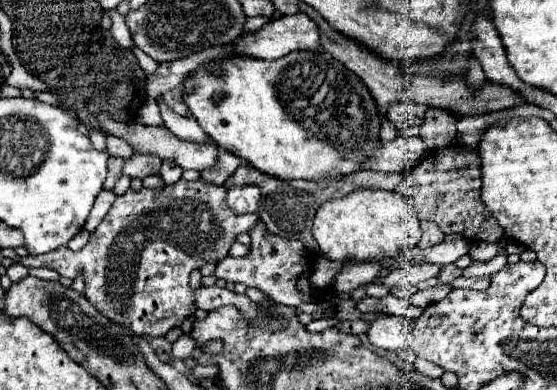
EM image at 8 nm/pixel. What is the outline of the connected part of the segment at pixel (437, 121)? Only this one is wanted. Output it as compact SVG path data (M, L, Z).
M428 107L424 123L420 125L420 137L430 151L446 149L456 143L456 117L438 107Z

